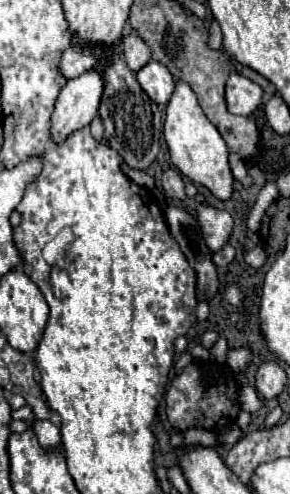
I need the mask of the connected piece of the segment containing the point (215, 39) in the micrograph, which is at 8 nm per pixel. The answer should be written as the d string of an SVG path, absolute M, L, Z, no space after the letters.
M215 20L209 26L209 40L207 40L207 44L213 50L219 50L221 48L221 30L219 30L219 24Z

